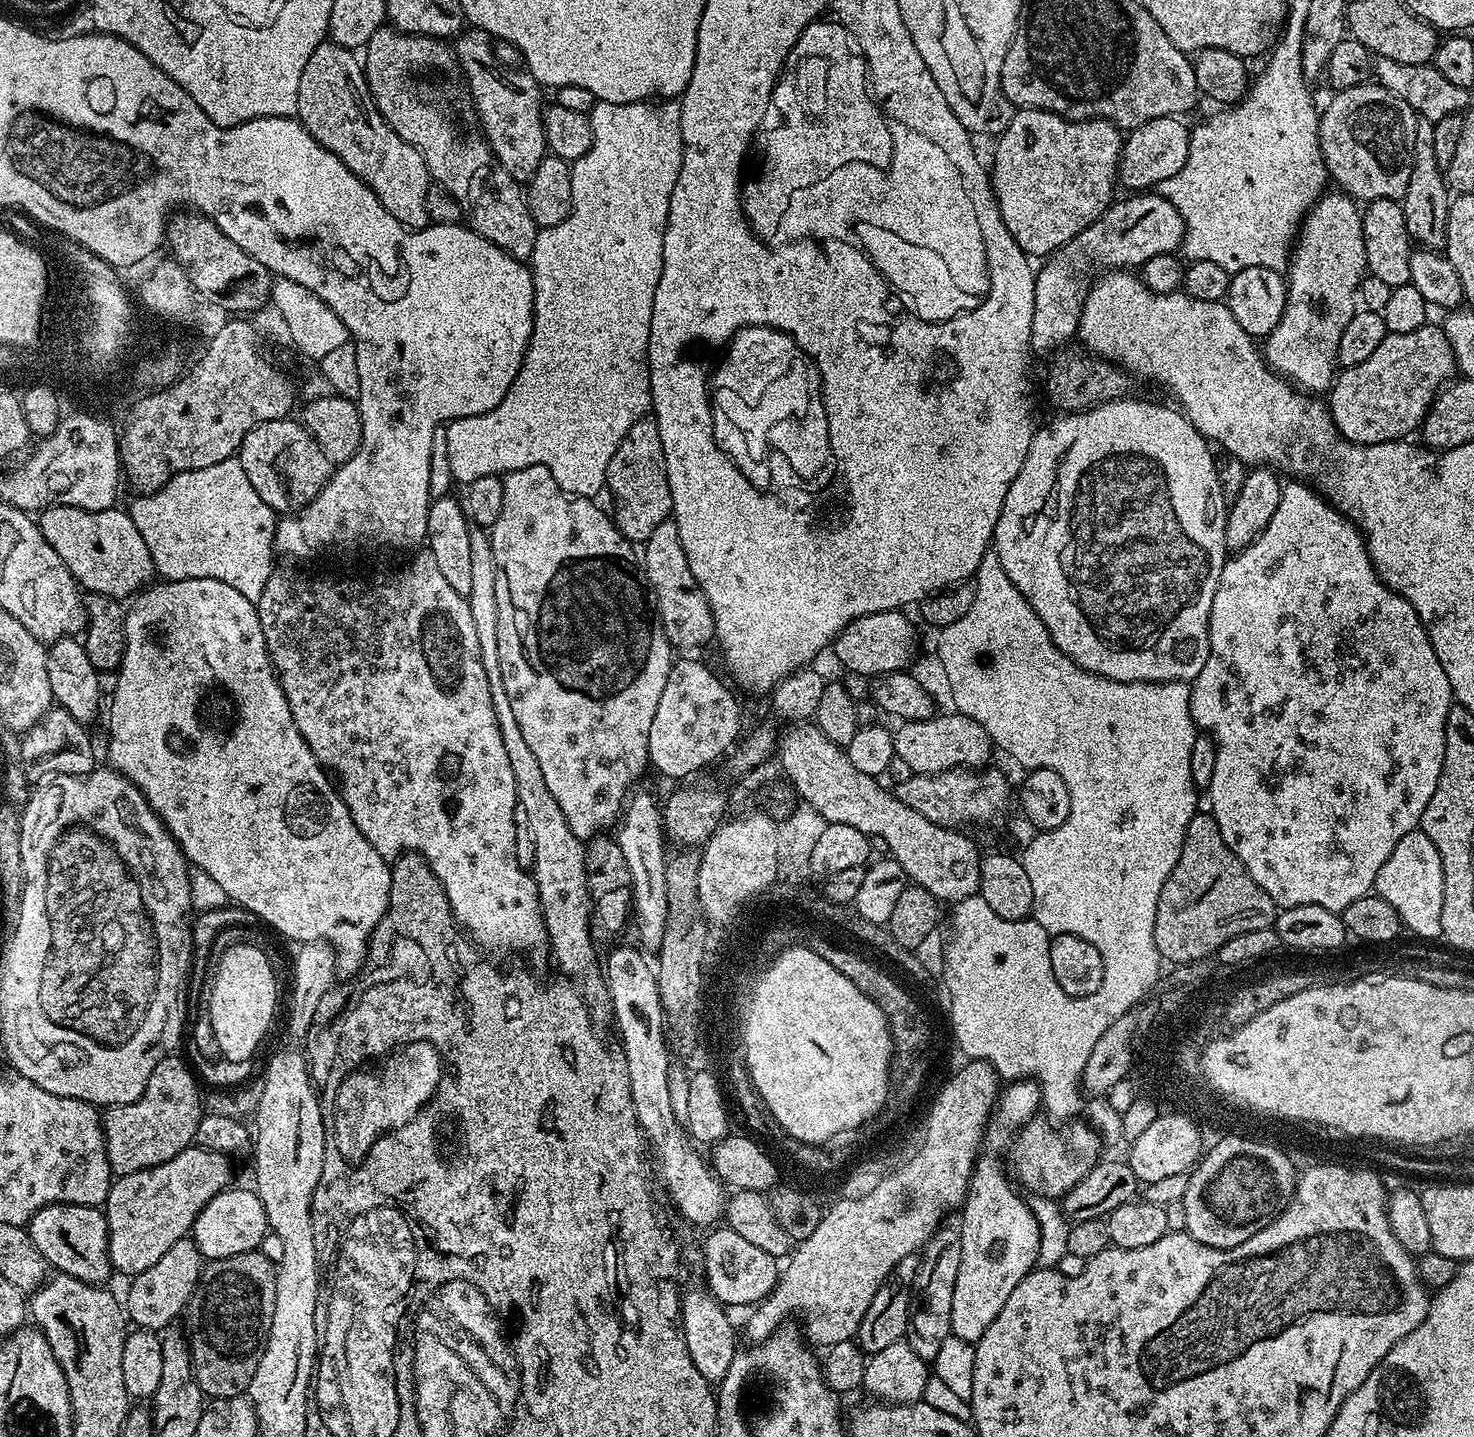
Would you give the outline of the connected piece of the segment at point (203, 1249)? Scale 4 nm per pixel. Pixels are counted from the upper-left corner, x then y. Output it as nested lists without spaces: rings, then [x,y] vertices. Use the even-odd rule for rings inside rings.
[[[229,1186],[220,1192],[196,1216],[190,1239],[196,1243],[205,1261],[230,1258],[234,1254],[255,1252],[261,1247],[264,1235],[269,1235],[268,1219],[262,1202],[251,1187]]]

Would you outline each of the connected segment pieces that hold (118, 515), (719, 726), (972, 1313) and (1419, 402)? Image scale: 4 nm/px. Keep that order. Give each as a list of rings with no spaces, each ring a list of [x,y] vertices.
[[[55,504],[39,513],[38,523],[46,542],[54,546],[58,558],[66,562],[70,574],[74,574],[77,584],[85,593],[112,596],[115,600],[123,601],[124,596],[135,597],[137,592],[153,583],[156,567],[131,515],[118,509],[113,506],[95,512]]]
[[[677,659],[666,678],[658,710],[654,710],[654,722],[650,722],[651,767],[676,780],[672,782],[703,773],[707,764],[723,757],[741,739],[741,717],[735,694],[702,661]]]
[[[981,1155],[972,1169],[972,1178],[968,1182],[968,1194],[964,1198],[959,1213],[958,1227],[962,1238],[962,1262],[958,1262],[958,1278],[954,1282],[954,1303],[950,1305],[950,1326],[952,1335],[970,1345],[990,1330],[990,1322],[998,1318],[1006,1298],[1022,1282],[1022,1278],[1037,1267],[1039,1258],[1039,1226],[1035,1214],[1029,1208],[1029,1201],[1019,1196],[1008,1185],[1008,1176],[1004,1173],[1004,1164],[996,1156]]]
[[[1423,324],[1418,330],[1410,330],[1410,334],[1388,333],[1382,342],[1378,342],[1378,350],[1374,350],[1366,362],[1358,362],[1358,366],[1343,369],[1335,377],[1326,407],[1332,413],[1332,423],[1343,439],[1351,444],[1381,444],[1411,437],[1411,432],[1423,425],[1429,408],[1458,372],[1454,350],[1444,329],[1437,325],[1435,328],[1434,324]]]

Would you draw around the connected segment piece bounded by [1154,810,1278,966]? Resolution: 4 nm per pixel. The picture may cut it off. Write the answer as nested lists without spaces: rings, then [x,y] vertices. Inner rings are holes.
[[[1197,811],[1196,816],[1190,818],[1190,826],[1186,826],[1186,838],[1182,842],[1182,854],[1178,854],[1178,862],[1174,866],[1174,870],[1170,870],[1170,878],[1166,878],[1166,882],[1162,886],[1162,894],[1158,898],[1158,910],[1154,918],[1154,942],[1158,946],[1161,957],[1167,963],[1169,960],[1169,965],[1172,966],[1185,966],[1196,960],[1207,960],[1208,957],[1215,957],[1219,953],[1220,947],[1226,942],[1230,942],[1230,938],[1238,938],[1238,934],[1246,934],[1250,930],[1273,927],[1277,915],[1278,909],[1270,898],[1270,894],[1266,894],[1266,890],[1262,890],[1262,886],[1258,886],[1258,882],[1254,882],[1254,878],[1250,878],[1250,870],[1246,870],[1246,866],[1242,866],[1242,862],[1238,862],[1238,854],[1234,854],[1234,850],[1230,850],[1230,846],[1226,846],[1226,838],[1222,838],[1222,830],[1218,830],[1216,819],[1207,811]]]

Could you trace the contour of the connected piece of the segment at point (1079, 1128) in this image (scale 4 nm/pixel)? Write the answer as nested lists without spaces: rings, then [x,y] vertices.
[[[1040,1119],[1029,1120],[1023,1128],[1015,1133],[1014,1141],[1016,1140],[1016,1145],[1012,1148],[1012,1164],[1016,1167],[1017,1178],[1029,1188],[1029,1193],[1049,1198],[1062,1198],[1075,1184],[1082,1182],[1084,1175],[1098,1163],[1102,1156],[1102,1146],[1098,1141],[1097,1133],[1087,1123],[1084,1125],[1072,1122],[1061,1127],[1064,1129],[1059,1132],[1058,1129],[1052,1128],[1056,1126],[1051,1119]]]

